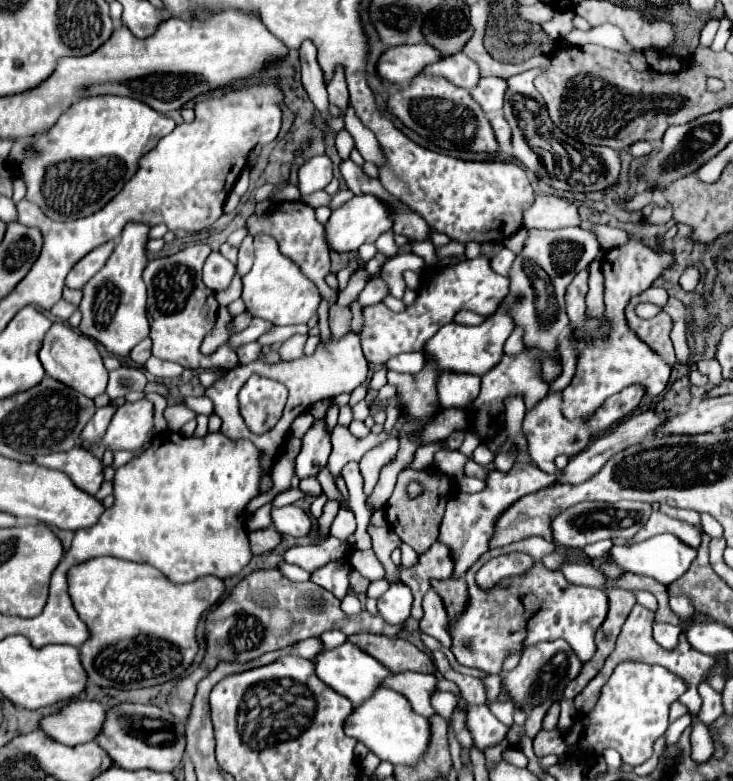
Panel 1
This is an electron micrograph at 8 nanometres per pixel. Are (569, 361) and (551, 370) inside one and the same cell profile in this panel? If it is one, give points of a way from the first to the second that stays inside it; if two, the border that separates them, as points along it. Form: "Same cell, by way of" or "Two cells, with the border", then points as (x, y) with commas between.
Two cells, with the border (550, 383), (552, 383), (555, 379), (558, 379), (560, 377), (562, 371), (562, 362), (558, 360)

